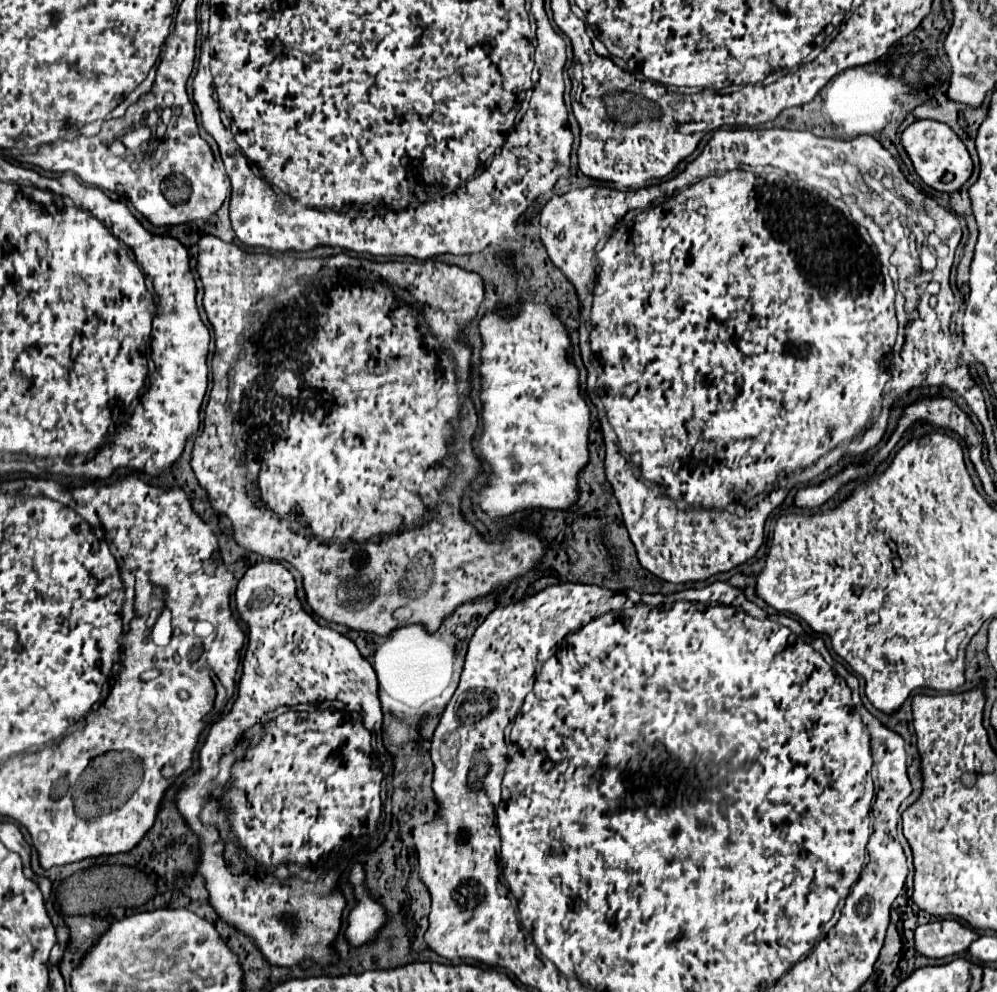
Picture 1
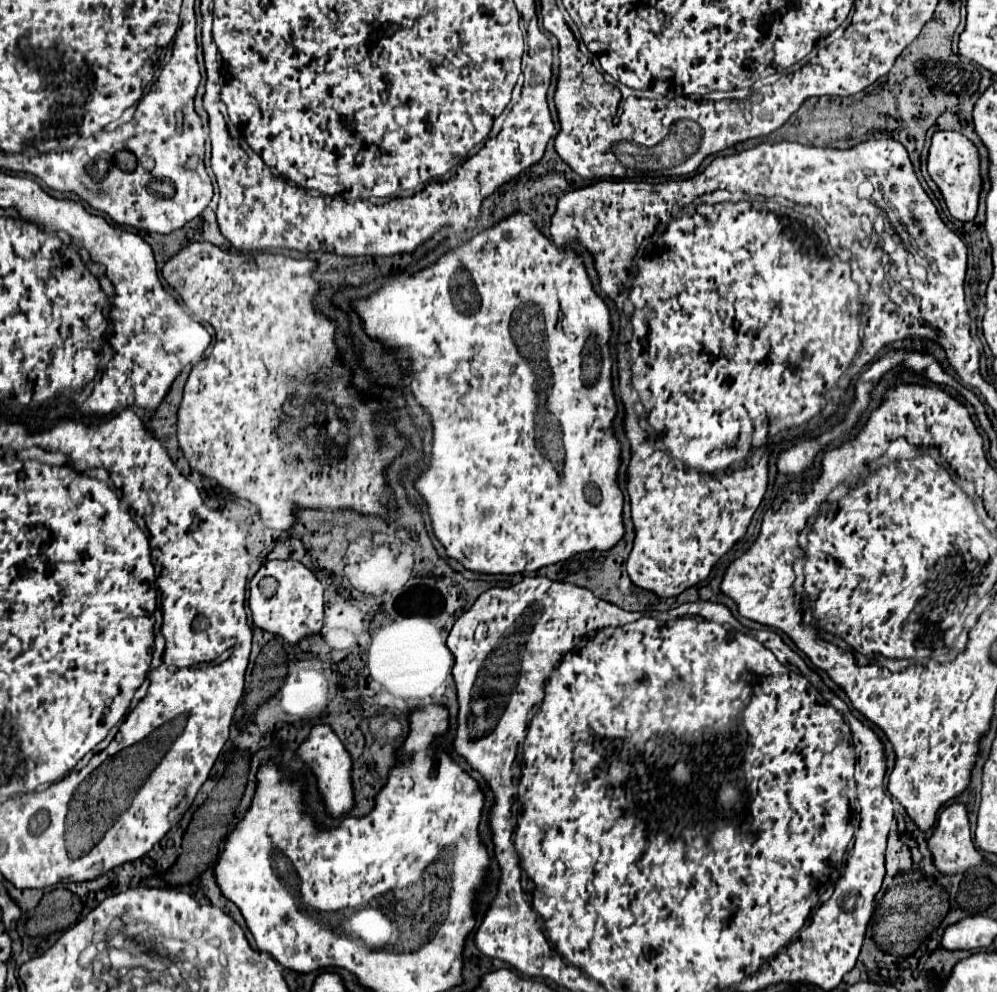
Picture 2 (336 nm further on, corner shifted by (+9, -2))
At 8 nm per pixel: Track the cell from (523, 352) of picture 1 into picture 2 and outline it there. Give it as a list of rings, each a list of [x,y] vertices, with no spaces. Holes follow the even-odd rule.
[[[513,214],[507,222],[501,222],[495,228],[477,234],[469,244],[451,250],[435,266],[409,278],[389,280],[369,298],[357,300],[355,310],[363,320],[365,332],[373,338],[379,336],[387,346],[399,346],[401,356],[431,356],[431,390],[427,390],[427,394],[421,394],[419,400],[431,412],[433,454],[429,470],[419,478],[417,488],[429,506],[435,536],[441,540],[451,558],[457,558],[459,562],[463,562],[465,568],[473,572],[517,574],[535,572],[543,566],[563,562],[577,552],[603,552],[621,540],[625,530],[621,520],[623,494],[617,484],[619,442],[611,432],[611,422],[617,414],[617,406],[611,388],[611,354],[607,346],[611,336],[611,318],[605,302],[593,292],[589,276],[581,260],[575,258],[575,252],[557,248],[551,240],[537,232],[535,222],[529,216]],[[585,358],[595,358],[595,364],[585,364]],[[541,450],[549,458],[541,456]]]

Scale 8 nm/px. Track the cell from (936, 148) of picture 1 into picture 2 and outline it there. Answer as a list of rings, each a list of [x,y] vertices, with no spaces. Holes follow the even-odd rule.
[[[939,130],[931,138],[927,170],[933,182],[939,186],[941,194],[945,196],[945,204],[953,218],[957,220],[973,220],[977,214],[979,192],[981,192],[981,176],[979,176],[979,158],[977,148],[959,132]]]

